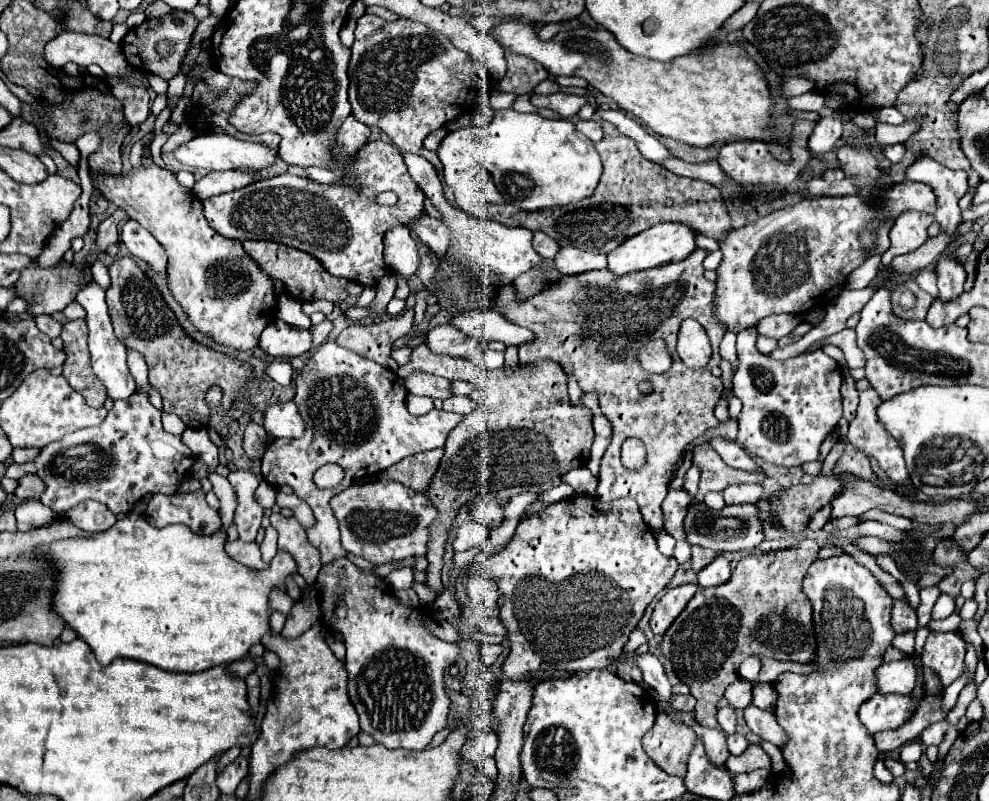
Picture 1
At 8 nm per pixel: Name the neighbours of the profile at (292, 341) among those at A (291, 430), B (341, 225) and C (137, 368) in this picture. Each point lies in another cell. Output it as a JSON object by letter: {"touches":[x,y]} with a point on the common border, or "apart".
{"A":"apart","B":"apart","C":"apart"}

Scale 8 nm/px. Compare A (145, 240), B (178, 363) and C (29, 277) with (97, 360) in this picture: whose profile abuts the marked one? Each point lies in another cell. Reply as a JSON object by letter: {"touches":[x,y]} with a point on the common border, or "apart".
{"A":"apart","B":{"touches":[111,322]},"C":{"touches":[81,288]}}

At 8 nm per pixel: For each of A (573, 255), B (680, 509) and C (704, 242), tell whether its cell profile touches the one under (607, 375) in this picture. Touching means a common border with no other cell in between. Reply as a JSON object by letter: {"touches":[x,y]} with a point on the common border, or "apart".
{"A":{"touches":[585,272]},"B":{"touches":[663,510]},"C":{"touches":[702,248]}}

